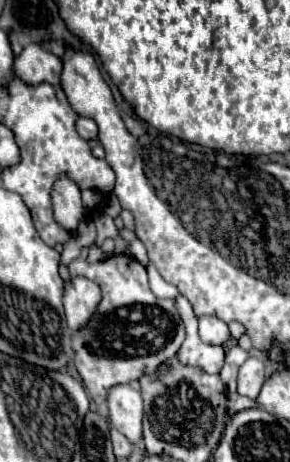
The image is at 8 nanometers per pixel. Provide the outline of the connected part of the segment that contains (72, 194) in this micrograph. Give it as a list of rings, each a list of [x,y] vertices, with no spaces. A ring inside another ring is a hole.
[[[60,177],[52,191],[54,219],[66,231],[76,231],[78,223],[84,219],[84,207],[80,199],[80,189],[68,177]]]

